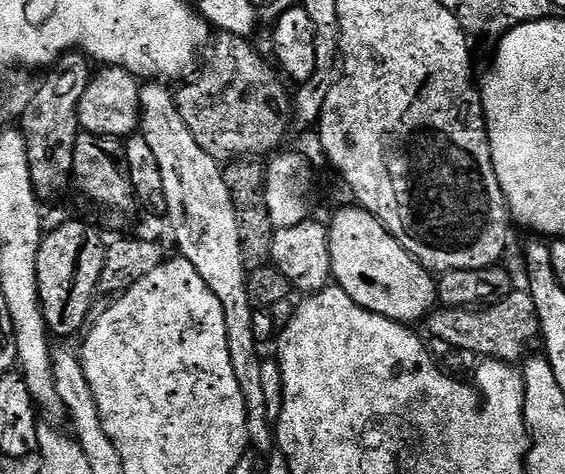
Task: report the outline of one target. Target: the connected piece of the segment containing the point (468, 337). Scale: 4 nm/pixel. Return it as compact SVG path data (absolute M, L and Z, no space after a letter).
M525 289L511 291L508 297L504 297L504 301L493 303L490 307L435 309L427 314L424 326L432 338L439 339L440 342L447 343L458 351L471 351L474 355L482 355L478 357L498 359L511 365L517 364L531 350L530 342L533 339L535 342L540 335L536 305L530 292Z

